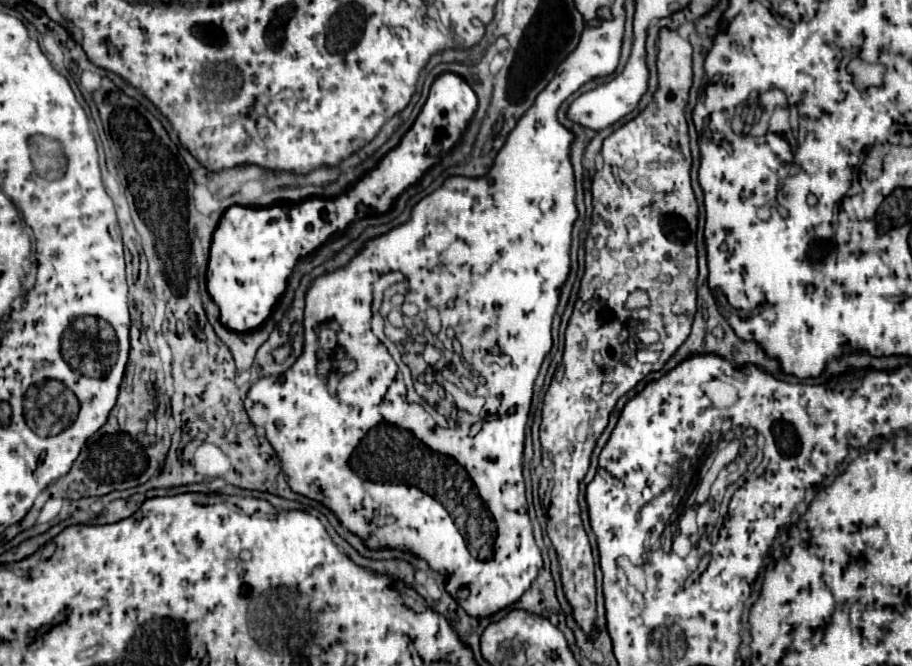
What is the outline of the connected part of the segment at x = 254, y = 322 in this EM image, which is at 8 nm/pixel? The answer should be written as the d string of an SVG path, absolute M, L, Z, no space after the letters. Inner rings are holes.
M442 73L434 79L424 107L402 141L342 195L334 199L310 197L300 203L276 203L270 207L228 207L214 231L208 261L208 293L220 307L222 323L232 331L258 329L284 293L296 261L312 253L328 237L342 233L354 219L370 211L386 213L406 187L414 185L426 169L438 163L442 155L456 145L476 105L478 97L464 77Z

